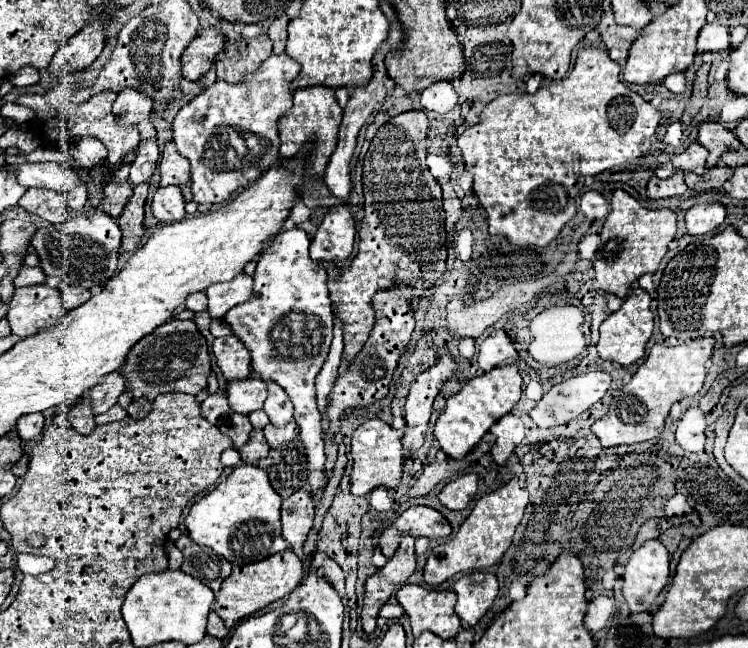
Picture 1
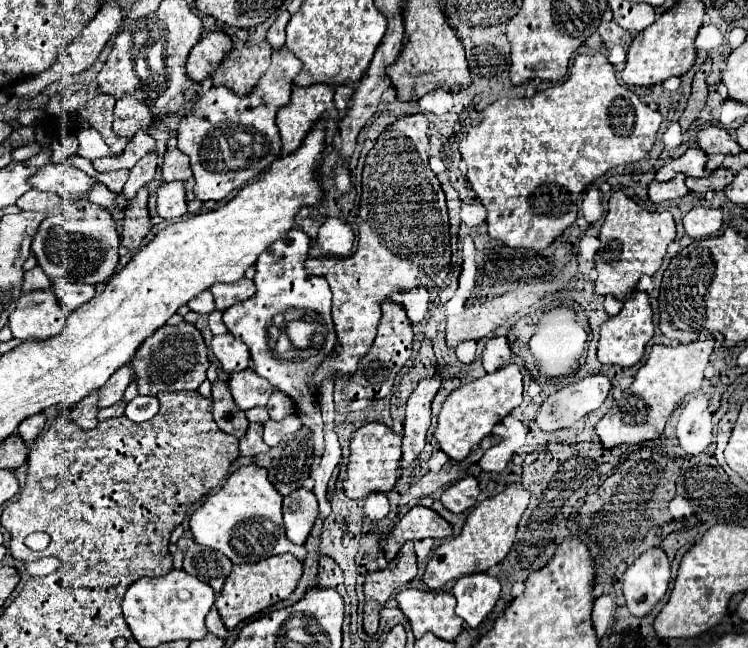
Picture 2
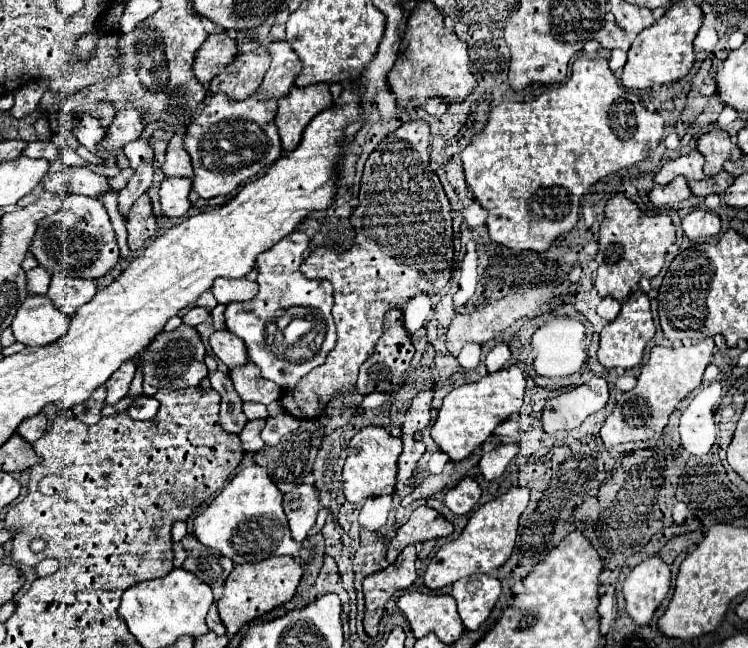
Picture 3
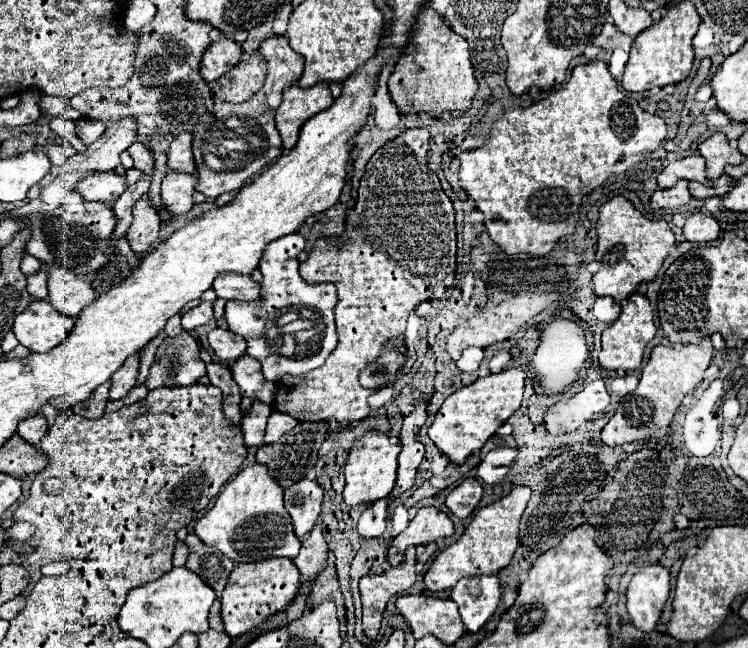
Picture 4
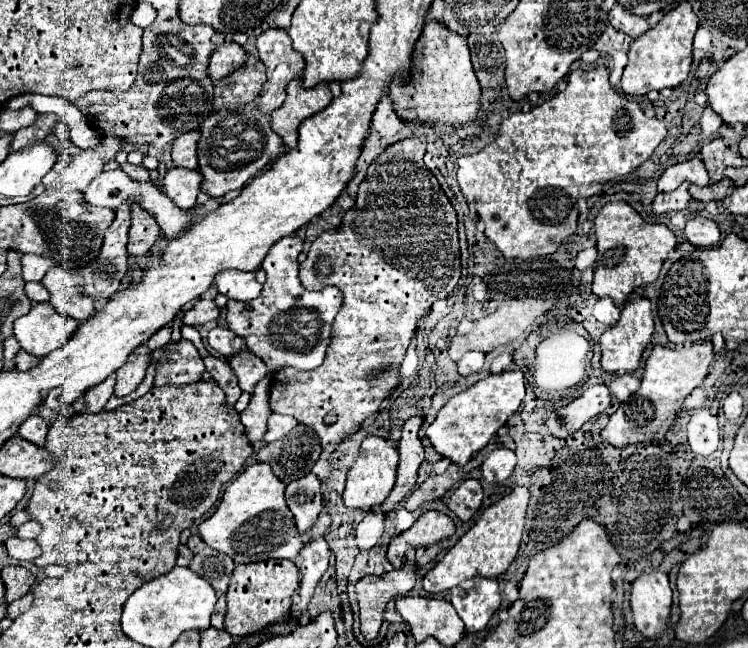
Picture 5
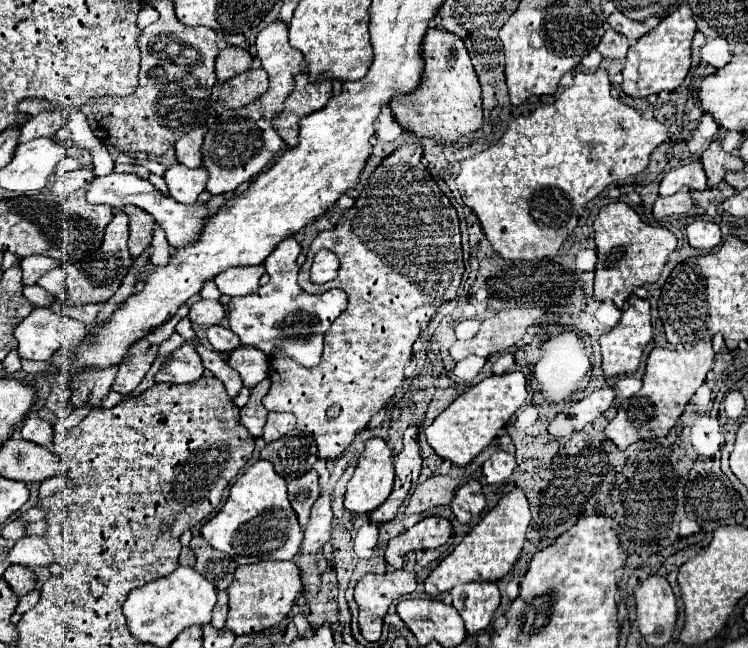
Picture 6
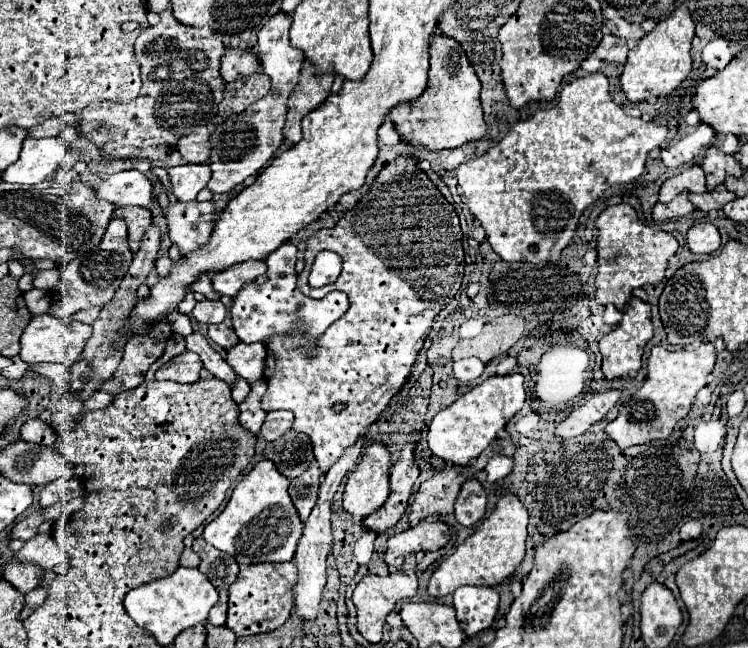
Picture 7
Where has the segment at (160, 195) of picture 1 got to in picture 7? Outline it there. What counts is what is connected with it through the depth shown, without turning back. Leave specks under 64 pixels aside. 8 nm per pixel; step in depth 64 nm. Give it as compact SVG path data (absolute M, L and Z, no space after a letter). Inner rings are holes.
M180 164L168 168L168 176L176 200L190 202L202 188L206 188L210 180L210 168L208 164Z

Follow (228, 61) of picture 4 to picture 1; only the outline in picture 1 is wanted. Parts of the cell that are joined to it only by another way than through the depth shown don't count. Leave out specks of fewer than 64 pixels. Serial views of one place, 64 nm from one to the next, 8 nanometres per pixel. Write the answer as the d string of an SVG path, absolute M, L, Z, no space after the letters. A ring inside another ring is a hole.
M202 30L192 40L192 44L182 52L182 76L186 80L198 80L214 64L216 54L224 46L224 34L216 30Z

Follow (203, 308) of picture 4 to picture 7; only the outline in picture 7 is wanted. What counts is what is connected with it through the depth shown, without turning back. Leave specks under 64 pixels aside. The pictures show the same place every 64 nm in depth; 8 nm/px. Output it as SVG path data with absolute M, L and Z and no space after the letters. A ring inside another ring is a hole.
M212 300L196 302L192 310L192 318L196 318L202 324L220 324L224 316L226 316L226 306L220 300L218 302L212 302Z

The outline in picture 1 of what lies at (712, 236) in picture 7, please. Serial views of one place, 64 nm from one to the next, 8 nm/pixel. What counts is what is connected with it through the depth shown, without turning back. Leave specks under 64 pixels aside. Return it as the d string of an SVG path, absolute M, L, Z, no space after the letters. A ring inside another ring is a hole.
M700 202L686 210L686 230L692 236L702 236L716 230L726 218L722 202Z

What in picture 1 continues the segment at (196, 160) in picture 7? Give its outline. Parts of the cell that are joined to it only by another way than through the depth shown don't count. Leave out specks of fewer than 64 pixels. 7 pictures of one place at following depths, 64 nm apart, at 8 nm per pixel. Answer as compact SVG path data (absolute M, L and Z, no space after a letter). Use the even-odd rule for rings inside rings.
M172 142L164 146L158 168L160 168L160 186L174 186L174 184L182 186L190 180L190 164L184 156L178 154Z

